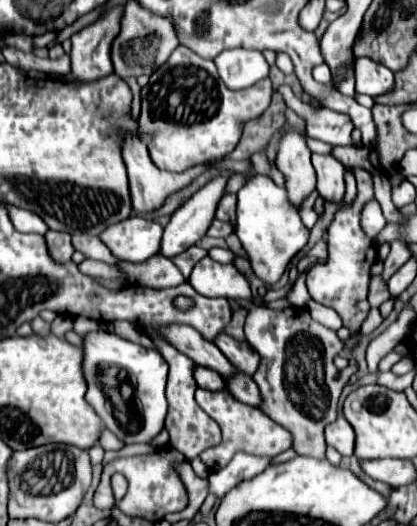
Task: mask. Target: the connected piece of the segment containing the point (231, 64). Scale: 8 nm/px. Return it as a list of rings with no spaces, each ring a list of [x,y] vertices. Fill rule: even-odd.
[[[232,48],[214,58],[218,76],[230,90],[242,90],[268,76],[268,64],[262,52]]]

